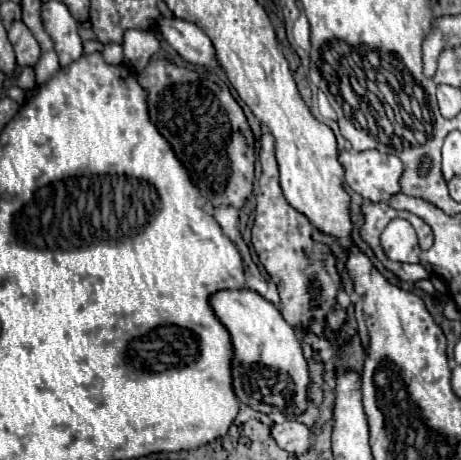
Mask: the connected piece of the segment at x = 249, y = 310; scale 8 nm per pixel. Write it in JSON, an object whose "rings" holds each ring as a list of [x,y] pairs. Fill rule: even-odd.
{"rings":[[[249,288],[219,290],[209,296],[209,304],[215,316],[219,318],[219,322],[227,328],[231,336],[231,346],[233,346],[231,376],[233,376],[233,392],[239,398],[239,402],[263,414],[279,412],[285,418],[301,414],[307,408],[307,386],[309,386],[307,360],[303,358],[301,342],[295,334],[295,328],[283,320],[279,308]]]}

